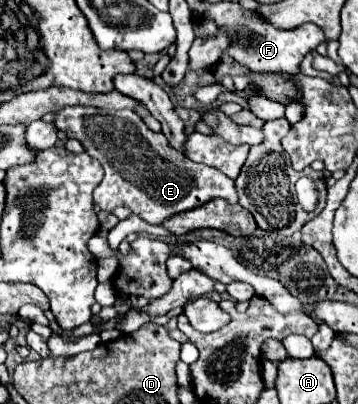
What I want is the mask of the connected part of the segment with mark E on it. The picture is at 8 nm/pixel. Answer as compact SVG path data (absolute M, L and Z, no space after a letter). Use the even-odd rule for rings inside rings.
M67 105L55 109L53 123L67 137L81 141L85 151L103 165L103 183L93 191L93 201L101 211L113 213L117 207L127 207L147 223L161 225L167 217L199 207L215 197L237 203L233 179L209 165L185 157L169 145L163 133L153 133L141 123L141 117L131 109L107 111L89 105Z

